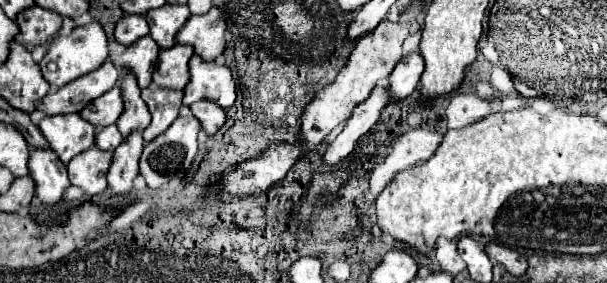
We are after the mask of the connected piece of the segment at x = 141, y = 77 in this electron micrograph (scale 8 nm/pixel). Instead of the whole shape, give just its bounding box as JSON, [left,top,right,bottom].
[114,36,160,90]

